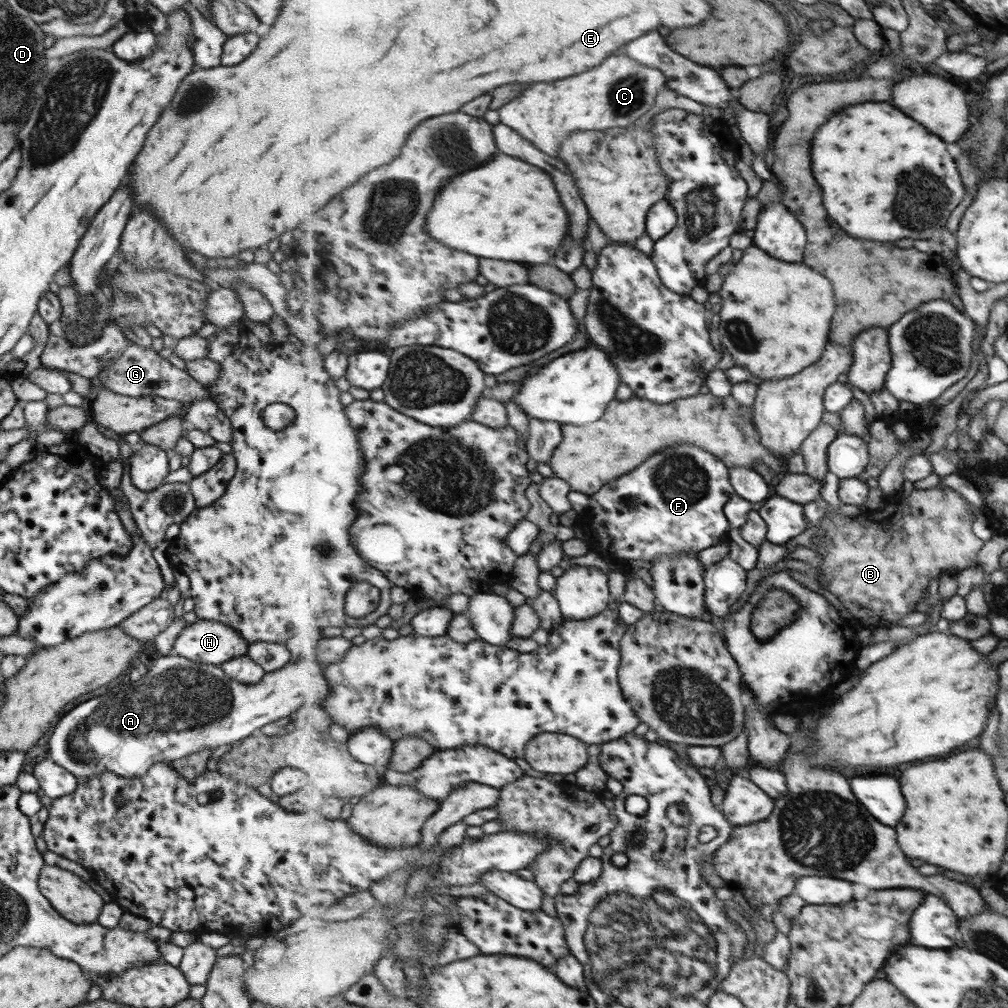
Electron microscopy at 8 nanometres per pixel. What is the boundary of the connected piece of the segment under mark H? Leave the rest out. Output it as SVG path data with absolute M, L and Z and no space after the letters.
M197 620L187 623L172 644L171 654L206 665L220 665L230 658L245 655L248 642L236 630L217 621Z

